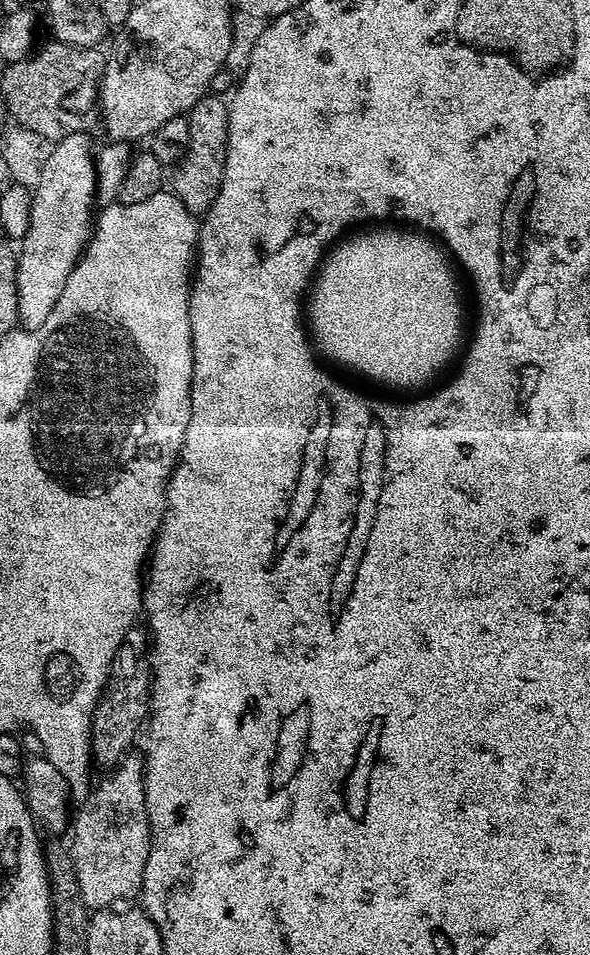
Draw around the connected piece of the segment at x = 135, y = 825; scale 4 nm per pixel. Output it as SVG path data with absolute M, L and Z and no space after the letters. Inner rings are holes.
M133 754L121 757L121 760L101 781L89 791L87 799L81 801L77 814L72 818L68 853L78 882L79 894L85 907L90 910L104 910L118 900L135 897L139 893L141 882L144 881L146 858L149 852L148 815L145 808L144 763L139 756Z

